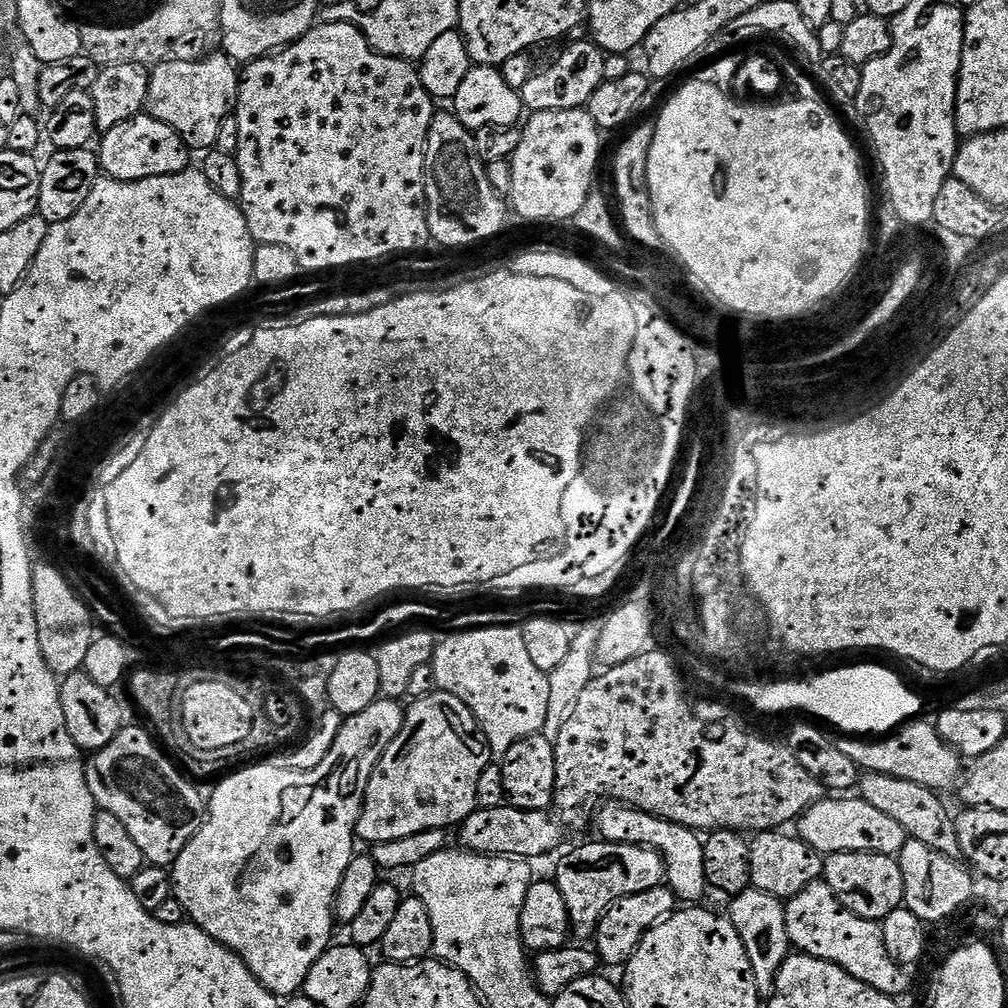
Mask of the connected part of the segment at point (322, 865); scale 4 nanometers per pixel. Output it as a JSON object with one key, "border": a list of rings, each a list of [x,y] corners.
{"border":[[[381,698],[375,700],[370,706],[366,706],[366,710],[347,717],[338,730],[338,738],[334,738],[334,746],[330,746],[330,754],[326,754],[326,758],[322,758],[322,763],[314,766],[314,770],[306,770],[297,774],[287,766],[279,768],[276,764],[256,764],[253,768],[244,768],[241,772],[226,777],[213,790],[212,800],[210,796],[207,801],[206,815],[200,828],[194,834],[194,838],[190,838],[182,854],[178,854],[176,863],[171,865],[172,895],[178,902],[182,902],[185,917],[191,923],[197,924],[206,934],[210,934],[210,938],[226,946],[256,975],[262,987],[268,992],[273,992],[277,998],[295,997],[303,989],[306,974],[310,974],[310,966],[314,966],[314,962],[318,962],[318,958],[322,958],[322,954],[328,951],[333,943],[332,924],[334,925],[336,895],[354,855],[352,840],[357,839],[356,823],[364,805],[366,786],[370,782],[370,774],[374,774],[374,766],[378,766],[382,754],[388,749],[390,742],[394,742],[398,730],[402,730],[405,711],[405,705],[400,700]]]}

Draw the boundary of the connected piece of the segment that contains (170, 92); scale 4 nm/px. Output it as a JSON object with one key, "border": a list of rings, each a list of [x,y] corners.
{"border":[[[216,50],[194,62],[157,64],[150,72],[147,115],[174,126],[189,149],[212,150],[218,142],[218,129],[230,114],[238,91],[238,68],[223,51]]]}

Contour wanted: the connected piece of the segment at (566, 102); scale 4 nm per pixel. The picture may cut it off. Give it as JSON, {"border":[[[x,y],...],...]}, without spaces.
{"border":[[[588,38],[566,45],[561,50],[560,57],[549,68],[526,77],[524,85],[519,85],[521,105],[529,113],[584,108],[590,102],[590,94],[594,94],[594,90],[598,90],[598,86],[602,86],[604,81],[605,55],[606,53]]]}

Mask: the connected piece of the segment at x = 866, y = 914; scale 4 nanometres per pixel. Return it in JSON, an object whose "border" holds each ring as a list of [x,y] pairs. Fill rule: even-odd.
{"border":[[[839,852],[827,857],[824,861],[824,875],[822,879],[834,890],[834,894],[854,914],[858,914],[867,920],[877,922],[886,918],[894,909],[904,904],[904,883],[902,882],[902,870],[900,861],[895,856],[883,856],[877,852]]]}

